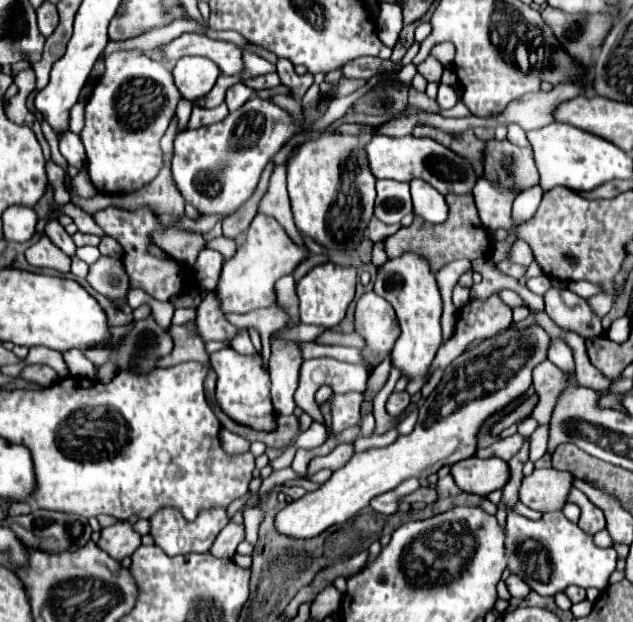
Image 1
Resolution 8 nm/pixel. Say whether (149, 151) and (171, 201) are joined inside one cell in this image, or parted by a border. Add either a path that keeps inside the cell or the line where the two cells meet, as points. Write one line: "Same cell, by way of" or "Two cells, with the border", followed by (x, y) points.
Two cells, with the border (109, 195), (123, 196), (127, 193), (134, 193), (157, 177), (163, 166), (164, 159), (160, 142), (173, 119), (176, 118)

